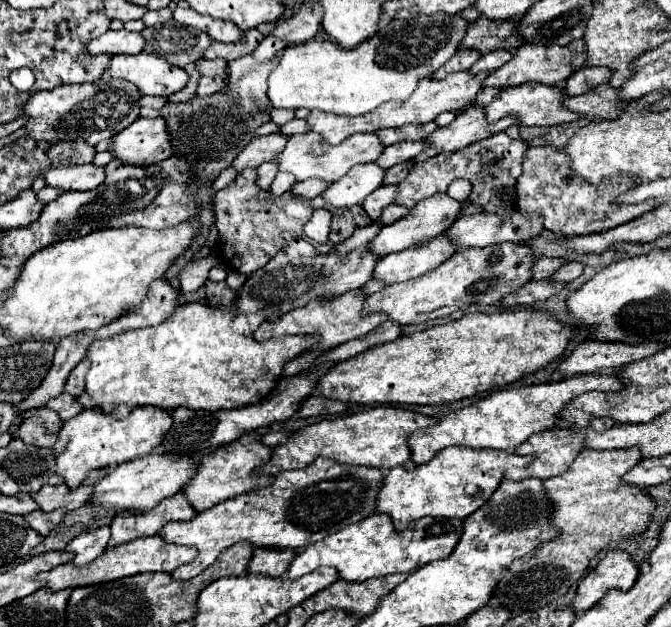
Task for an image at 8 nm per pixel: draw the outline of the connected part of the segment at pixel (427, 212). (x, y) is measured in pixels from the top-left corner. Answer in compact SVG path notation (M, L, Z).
M435 194L433 198L421 200L415 208L409 210L407 216L403 216L401 220L397 220L389 226L383 226L383 230L371 240L371 252L385 256L385 254L391 254L391 252L401 252L405 248L411 248L415 242L431 240L431 238L443 234L461 216L461 210L463 210L463 204L449 198L447 194Z

